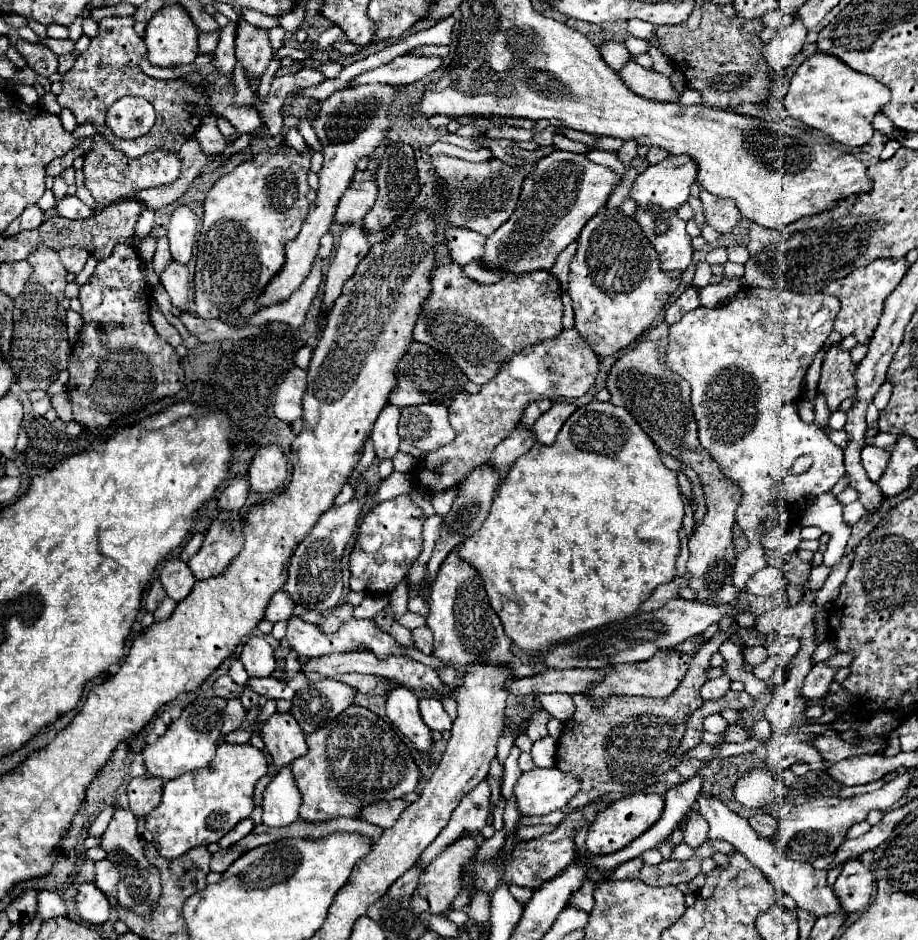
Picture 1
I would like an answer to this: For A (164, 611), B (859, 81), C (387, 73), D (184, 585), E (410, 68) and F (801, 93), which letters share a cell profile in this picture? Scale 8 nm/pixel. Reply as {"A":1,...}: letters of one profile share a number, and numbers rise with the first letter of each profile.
{"A":1,"B":2,"C":3,"D":4,"E":3,"F":2}

